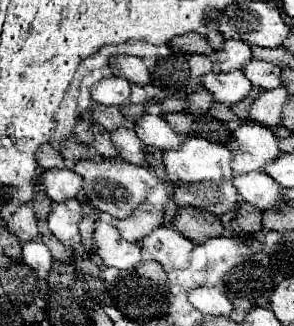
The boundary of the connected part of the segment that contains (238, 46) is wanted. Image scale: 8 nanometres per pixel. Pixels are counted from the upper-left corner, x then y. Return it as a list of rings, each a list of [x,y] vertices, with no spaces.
[[[227,39],[225,47],[217,51],[217,69],[223,73],[229,73],[233,69],[243,69],[253,59],[251,47],[245,43],[239,43],[235,39]]]

